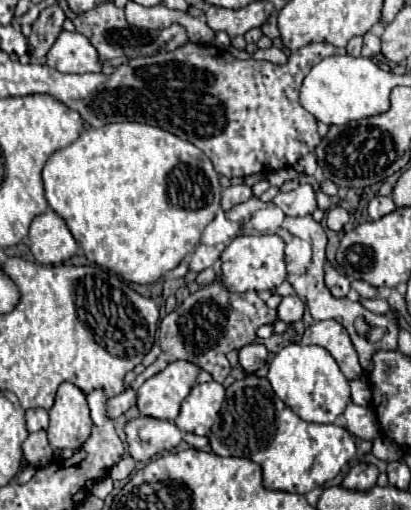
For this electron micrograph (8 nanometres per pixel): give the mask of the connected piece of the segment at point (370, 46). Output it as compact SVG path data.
M367 32L363 36L363 56L371 58L371 56L375 56L379 52L381 52L381 40L377 36L373 36L371 32Z

